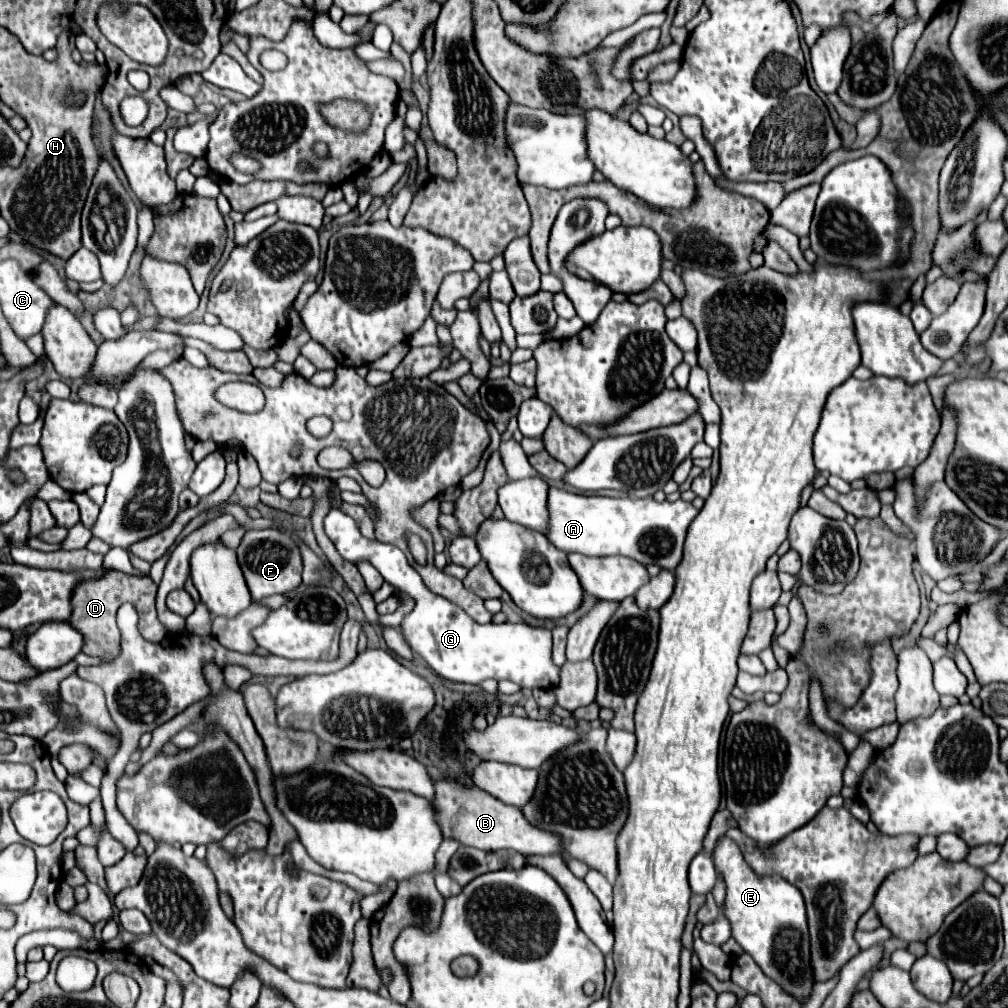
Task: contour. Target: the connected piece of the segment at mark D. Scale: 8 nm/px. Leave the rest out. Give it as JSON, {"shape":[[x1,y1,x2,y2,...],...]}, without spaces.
{"shape":[[110,570,100,580,88,580,88,584,80,584,80,586,82,588,76,590,76,596,72,596,74,614,72,620,68,622,76,624,76,628,80,628,80,632,88,636,88,644,84,644,84,654,100,658,102,664,108,664,120,656,120,630,116,626,116,610,124,602,132,602,136,606,140,622,143,622,145,637,150,638,152,635,152,640,158,643,168,634,168,630,164,630,164,624,156,616,156,606,154,606,156,584,152,582,152,578,138,578,138,576,128,576,124,572]]}

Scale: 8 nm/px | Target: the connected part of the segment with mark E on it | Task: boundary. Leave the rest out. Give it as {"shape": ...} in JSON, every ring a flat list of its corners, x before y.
{"shape":[[726,836,714,850,714,864,726,882,724,914,732,924,732,936,748,952,762,972,784,992,806,1002,816,984,810,960,810,936,806,906,800,890,780,876,756,876,742,858,740,848]]}

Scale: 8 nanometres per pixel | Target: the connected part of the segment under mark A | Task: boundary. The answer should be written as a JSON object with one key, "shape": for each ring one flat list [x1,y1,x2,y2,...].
{"shape":[[550,488,548,510,552,516,552,532,548,540,566,554,578,552,584,556,628,556,648,566,656,564,662,570,674,570,682,560,682,546,690,522,698,510,692,502,656,502,648,498,606,498,582,496,558,488]]}

